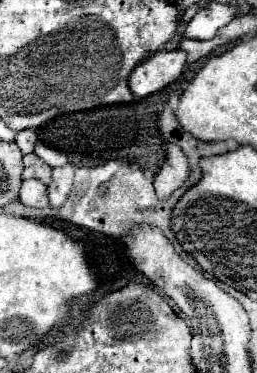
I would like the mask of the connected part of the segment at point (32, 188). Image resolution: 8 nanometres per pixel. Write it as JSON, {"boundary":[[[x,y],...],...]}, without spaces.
{"boundary":[[[25,180],[21,184],[21,190],[19,190],[19,202],[23,202],[25,206],[33,206],[33,208],[45,208],[45,206],[49,206],[47,186],[43,186],[43,182]]]}

